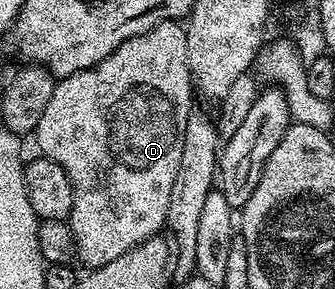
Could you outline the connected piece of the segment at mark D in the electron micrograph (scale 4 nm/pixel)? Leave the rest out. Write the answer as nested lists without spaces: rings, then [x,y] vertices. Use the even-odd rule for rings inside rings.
[[[175,20],[162,22],[141,36],[125,40],[108,58],[101,60],[98,66],[91,66],[88,70],[70,74],[67,78],[60,78],[56,81],[53,96],[49,96],[49,105],[45,107],[45,116],[41,116],[41,124],[35,130],[34,137],[39,138],[39,146],[43,149],[40,151],[57,164],[61,164],[71,181],[75,195],[73,196],[69,225],[75,241],[75,253],[78,261],[84,262],[84,267],[94,268],[109,264],[109,260],[117,260],[117,256],[121,256],[121,252],[129,252],[129,248],[145,241],[146,238],[156,237],[164,229],[169,212],[169,196],[173,192],[173,176],[177,176],[177,164],[181,164],[181,148],[185,140],[185,120],[189,120],[193,109],[191,94],[193,95],[193,85],[186,56],[186,32],[184,27]]]

